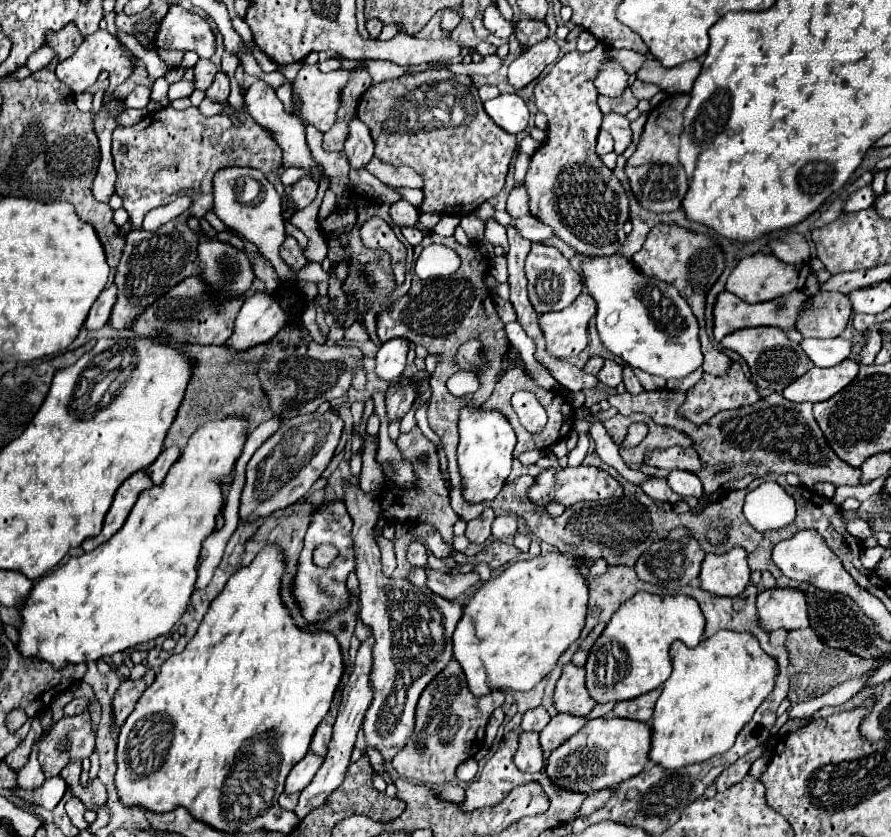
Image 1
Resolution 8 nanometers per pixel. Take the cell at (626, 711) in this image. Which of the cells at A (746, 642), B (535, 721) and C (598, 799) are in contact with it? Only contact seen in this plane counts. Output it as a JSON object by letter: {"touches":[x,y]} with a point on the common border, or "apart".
{"A":{"touches":[654,704]},"B":"apart","C":"apart"}

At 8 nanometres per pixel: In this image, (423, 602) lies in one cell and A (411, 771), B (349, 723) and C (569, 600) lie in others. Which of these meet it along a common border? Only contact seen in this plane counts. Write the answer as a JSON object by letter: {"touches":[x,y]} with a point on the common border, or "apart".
{"A":{"touches":[416,706]},"B":{"touches":[369,681]},"C":{"touches":[454,630]}}

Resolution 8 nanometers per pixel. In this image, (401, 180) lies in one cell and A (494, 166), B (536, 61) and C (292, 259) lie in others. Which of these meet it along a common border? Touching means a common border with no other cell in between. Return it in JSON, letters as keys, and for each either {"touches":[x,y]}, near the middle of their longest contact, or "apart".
{"A":{"touches":[403,165]},"B":"apart","C":"apart"}

